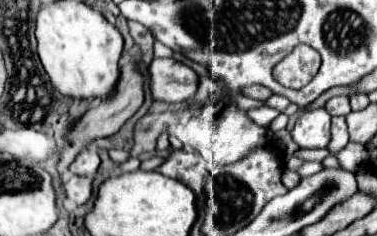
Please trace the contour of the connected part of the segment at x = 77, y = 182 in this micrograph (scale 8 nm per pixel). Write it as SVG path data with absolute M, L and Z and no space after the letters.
M68 176L64 180L64 190L66 190L68 200L76 204L86 204L92 194L92 180L82 178L82 176Z

